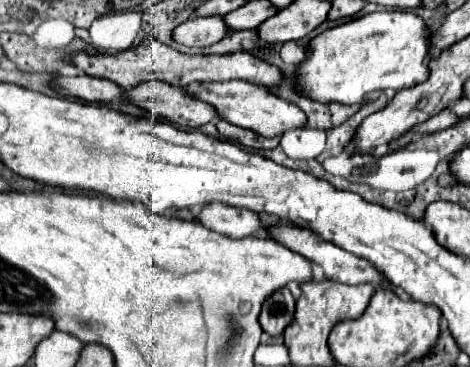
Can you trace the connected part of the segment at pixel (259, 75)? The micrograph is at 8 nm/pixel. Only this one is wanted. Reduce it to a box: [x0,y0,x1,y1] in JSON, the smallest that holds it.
[72,37,284,89]

